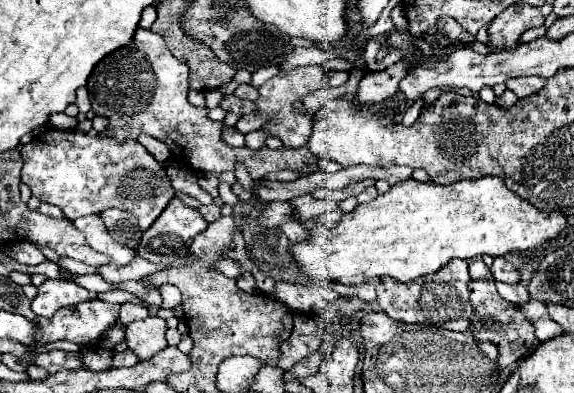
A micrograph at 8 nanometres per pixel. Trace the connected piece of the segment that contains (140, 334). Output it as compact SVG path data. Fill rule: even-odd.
M146 318L126 326L126 344L132 352L136 352L138 360L150 360L154 354L164 350L166 344L166 320L162 318Z

